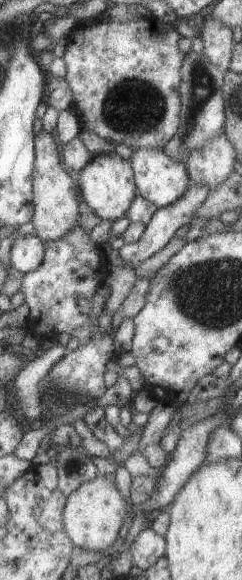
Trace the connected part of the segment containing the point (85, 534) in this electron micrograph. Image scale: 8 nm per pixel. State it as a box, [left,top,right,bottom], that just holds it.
[62,472,127,552]

